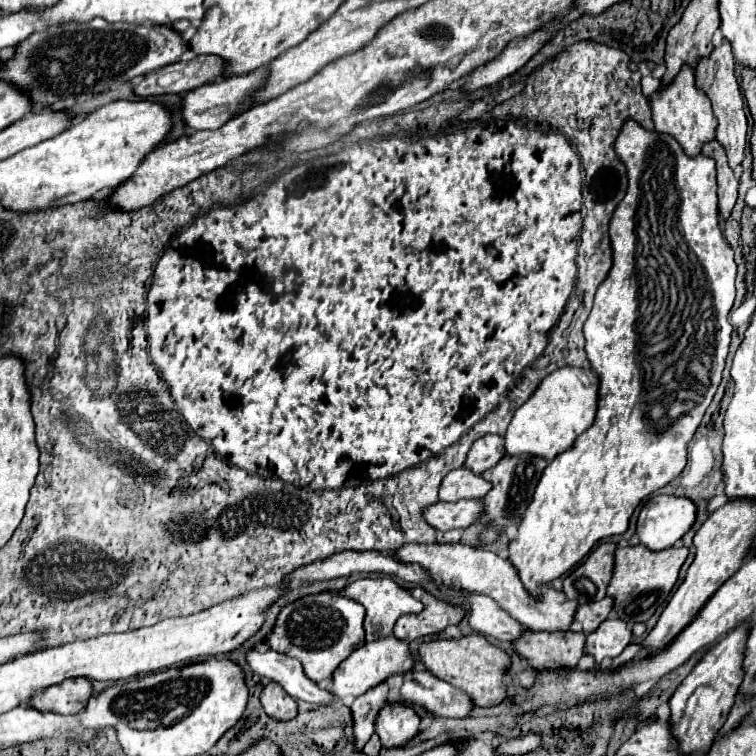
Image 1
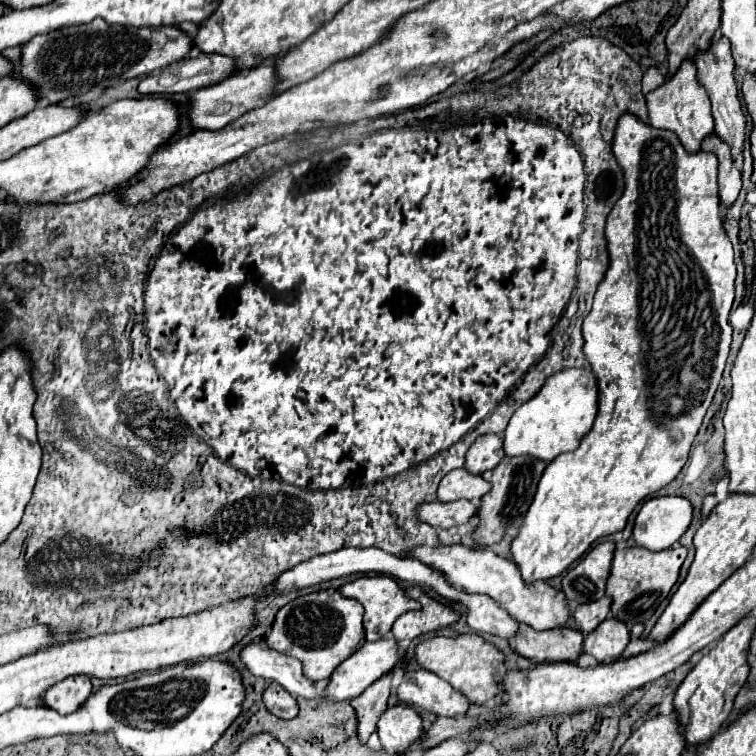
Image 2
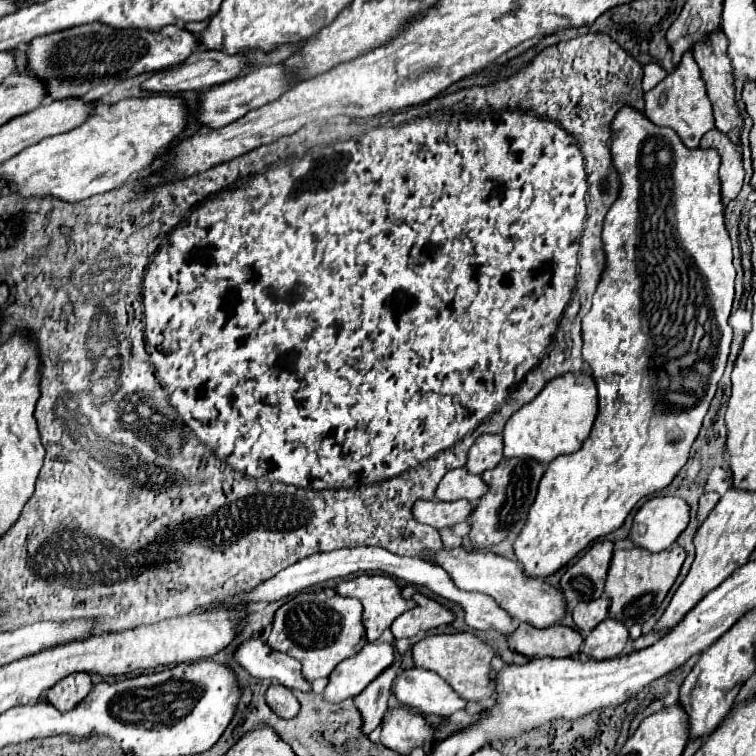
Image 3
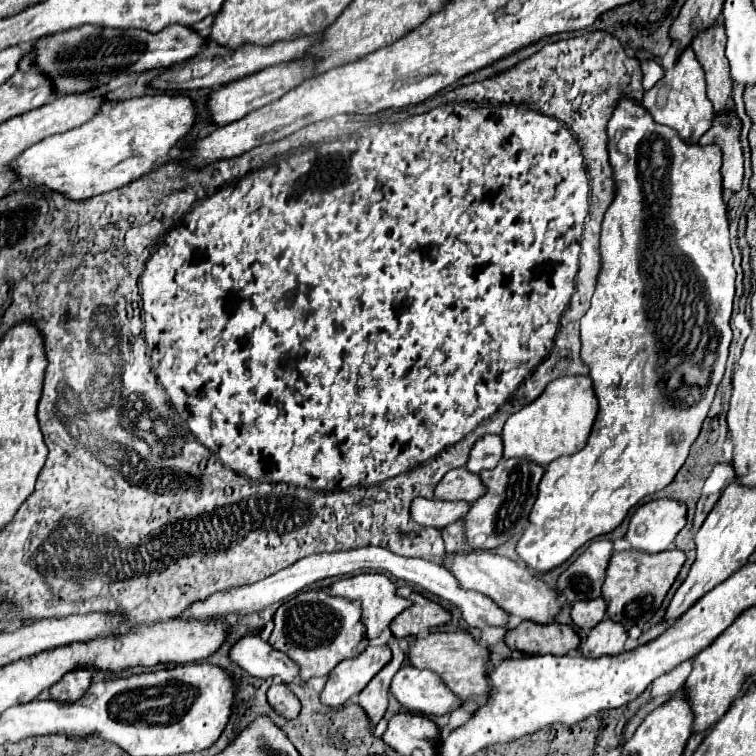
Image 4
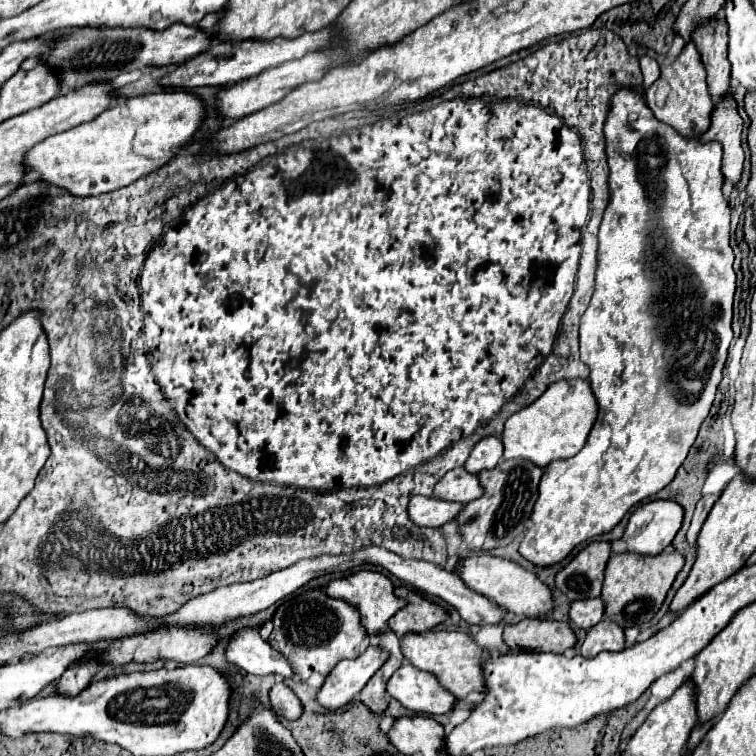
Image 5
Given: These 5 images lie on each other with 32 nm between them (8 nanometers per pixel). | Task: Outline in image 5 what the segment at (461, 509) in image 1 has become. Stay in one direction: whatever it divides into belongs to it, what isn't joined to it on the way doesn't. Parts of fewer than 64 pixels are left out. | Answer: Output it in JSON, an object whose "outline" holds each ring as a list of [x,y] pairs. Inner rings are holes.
{"outline":[[[412,496],[408,502],[408,518],[420,526],[444,526],[446,522],[454,520],[460,510],[462,504],[458,502],[442,502],[438,498],[426,496]]]}

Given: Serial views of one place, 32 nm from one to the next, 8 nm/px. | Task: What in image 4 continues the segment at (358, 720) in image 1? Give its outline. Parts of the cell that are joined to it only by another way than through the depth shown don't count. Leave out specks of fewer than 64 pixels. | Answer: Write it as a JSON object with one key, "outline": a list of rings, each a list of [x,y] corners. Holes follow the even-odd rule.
{"outline":[[[394,636],[386,644],[392,648],[392,660],[368,682],[368,686],[356,698],[356,702],[360,702],[360,706],[370,716],[372,724],[376,724],[386,714],[386,708],[388,708],[388,684],[390,684],[392,676],[396,674],[396,670],[402,666],[402,660],[404,660],[404,652],[400,650],[398,640]]]}

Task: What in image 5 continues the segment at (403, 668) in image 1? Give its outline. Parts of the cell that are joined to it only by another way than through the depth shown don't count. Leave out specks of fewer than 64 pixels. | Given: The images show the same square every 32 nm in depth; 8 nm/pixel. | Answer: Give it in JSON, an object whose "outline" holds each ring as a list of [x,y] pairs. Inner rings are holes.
{"outline":[[[370,646],[354,660],[340,660],[326,676],[318,692],[318,702],[328,710],[344,708],[356,698],[356,694],[360,694],[360,690],[366,686],[366,682],[386,658],[388,654],[384,650]]]}

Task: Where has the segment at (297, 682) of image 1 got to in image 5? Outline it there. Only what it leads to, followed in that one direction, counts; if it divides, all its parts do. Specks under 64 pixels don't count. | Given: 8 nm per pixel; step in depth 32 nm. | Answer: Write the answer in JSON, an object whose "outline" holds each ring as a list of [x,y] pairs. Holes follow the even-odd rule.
{"outline":[[[240,628],[234,632],[226,646],[226,660],[238,664],[250,674],[266,676],[266,674],[282,674],[292,678],[294,672],[286,658],[276,652],[268,640],[264,640],[258,628]]]}

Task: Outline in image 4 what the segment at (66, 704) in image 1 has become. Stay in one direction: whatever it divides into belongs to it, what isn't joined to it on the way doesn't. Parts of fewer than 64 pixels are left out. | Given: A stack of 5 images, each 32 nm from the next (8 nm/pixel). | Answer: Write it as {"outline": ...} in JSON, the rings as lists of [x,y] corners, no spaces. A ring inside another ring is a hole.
{"outline":[[[76,668],[72,672],[66,672],[62,680],[50,688],[50,696],[62,702],[78,700],[88,690],[92,674],[94,674],[92,668]]]}

